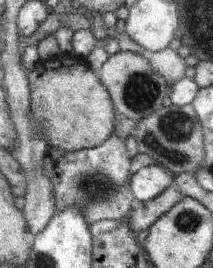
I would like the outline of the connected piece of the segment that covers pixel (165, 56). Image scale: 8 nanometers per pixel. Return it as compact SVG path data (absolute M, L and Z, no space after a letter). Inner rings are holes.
M138 45L130 46L134 52L143 54L149 60L149 64L153 66L153 70L157 70L167 82L177 82L186 76L186 62L178 55L177 50L168 47L164 51L152 52L145 49L141 50Z

